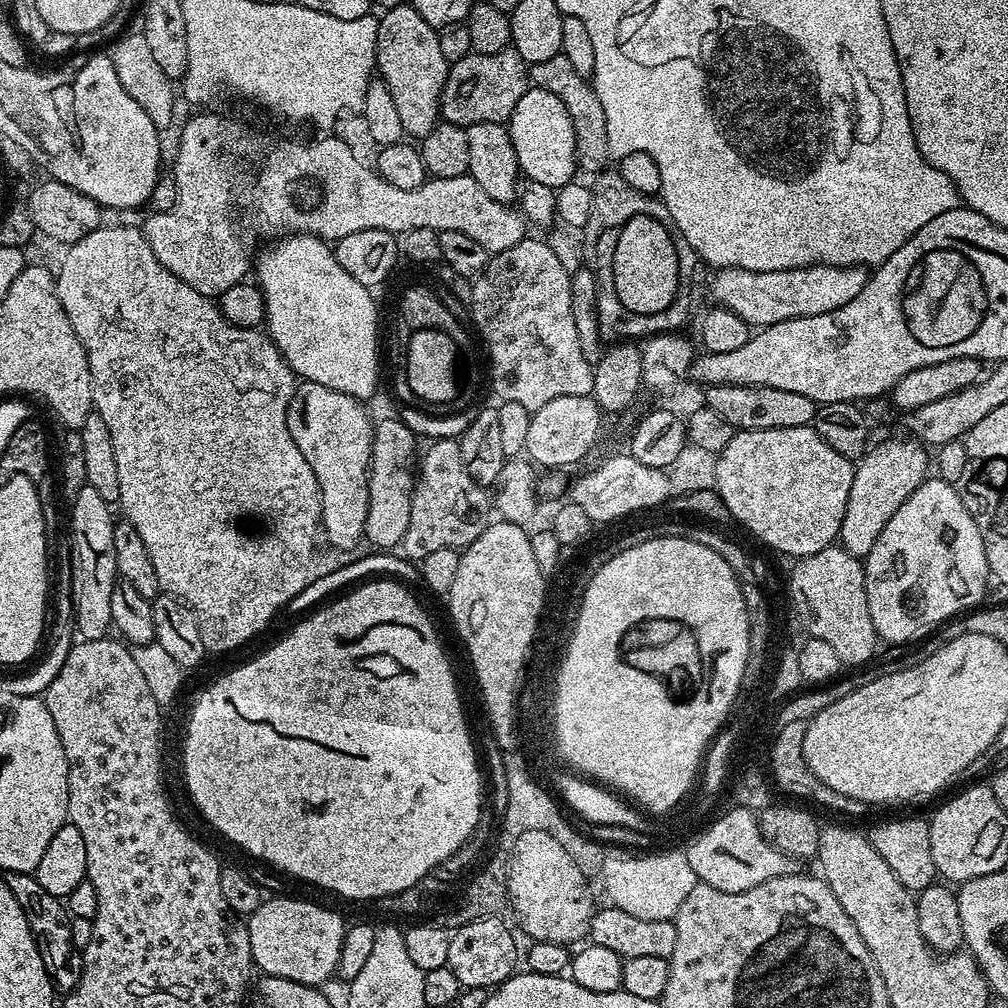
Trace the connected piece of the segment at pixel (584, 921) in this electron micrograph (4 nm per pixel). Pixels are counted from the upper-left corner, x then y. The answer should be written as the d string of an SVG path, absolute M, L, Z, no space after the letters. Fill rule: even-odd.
M526 830L516 834L512 842L512 856L508 860L508 899L525 934L532 936L528 938L533 941L579 945L588 936L594 911L585 870L578 868L578 861L570 856L570 850L558 842L555 831Z

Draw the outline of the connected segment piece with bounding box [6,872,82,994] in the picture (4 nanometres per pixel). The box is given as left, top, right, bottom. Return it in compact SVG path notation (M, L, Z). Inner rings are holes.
M9 872L6 879L10 894L14 894L16 901L24 905L26 922L30 926L32 937L36 939L38 954L42 954L42 966L46 966L46 974L52 980L53 989L60 994L74 991L76 983L80 981L82 952L74 946L72 921L61 897L46 894L46 890L38 886L35 875L26 872Z

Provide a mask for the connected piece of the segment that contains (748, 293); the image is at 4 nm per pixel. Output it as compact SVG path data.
M810 264L806 268L786 268L773 272L751 272L741 268L722 268L715 273L712 280L712 296L721 308L734 310L738 318L742 318L750 326L767 326L774 322L789 320L795 316L813 316L830 310L838 310L838 306L846 306L868 284L869 273L863 267L834 268L830 264Z

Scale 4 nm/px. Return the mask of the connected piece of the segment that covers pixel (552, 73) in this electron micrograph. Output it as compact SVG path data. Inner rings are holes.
M564 55L545 58L543 62L528 65L528 78L535 87L550 90L554 98L559 98L562 106L572 119L574 126L574 150L576 151L576 166L581 173L597 174L609 167L610 138L606 138L606 110L602 110L602 102L598 102L598 94L591 83L582 75L574 71L570 58Z

